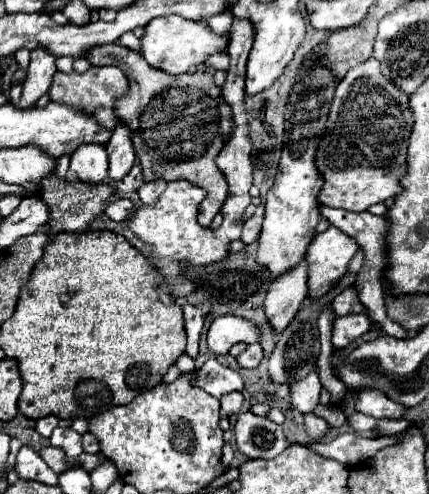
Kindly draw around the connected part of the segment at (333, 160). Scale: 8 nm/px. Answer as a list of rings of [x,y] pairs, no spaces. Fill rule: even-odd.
[[[369,58],[367,62],[351,68],[337,86],[327,128],[317,150],[317,166],[325,178],[319,202],[325,206],[365,212],[371,204],[395,198],[403,190],[401,178],[407,174],[407,148],[413,130],[413,112],[409,106],[409,96],[391,80],[387,80],[381,74],[379,66],[381,64],[377,62],[377,58]]]

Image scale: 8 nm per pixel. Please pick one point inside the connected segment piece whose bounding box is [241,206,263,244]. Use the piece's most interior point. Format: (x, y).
(252, 227)

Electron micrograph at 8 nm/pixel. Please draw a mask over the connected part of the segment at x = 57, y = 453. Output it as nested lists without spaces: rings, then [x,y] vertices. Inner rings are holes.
[[[45,446],[45,448],[39,450],[39,454],[41,454],[41,458],[47,462],[47,466],[49,466],[51,470],[55,470],[57,474],[65,468],[65,454],[63,454],[63,450],[53,448],[53,446]]]

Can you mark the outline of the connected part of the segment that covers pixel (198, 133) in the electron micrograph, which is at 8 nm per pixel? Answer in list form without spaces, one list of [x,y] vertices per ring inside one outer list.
[[[117,44],[95,48],[85,56],[91,64],[119,66],[129,80],[129,92],[115,104],[115,112],[119,120],[133,130],[133,146],[139,156],[139,164],[143,166],[143,178],[147,182],[155,178],[163,178],[167,182],[183,178],[205,188],[209,194],[199,210],[199,224],[209,226],[229,192],[227,180],[215,164],[215,156],[223,150],[233,132],[231,128],[235,126],[231,106],[223,100],[221,88],[215,86],[213,72],[199,70],[179,76],[163,74],[163,70],[149,66],[141,54]]]

